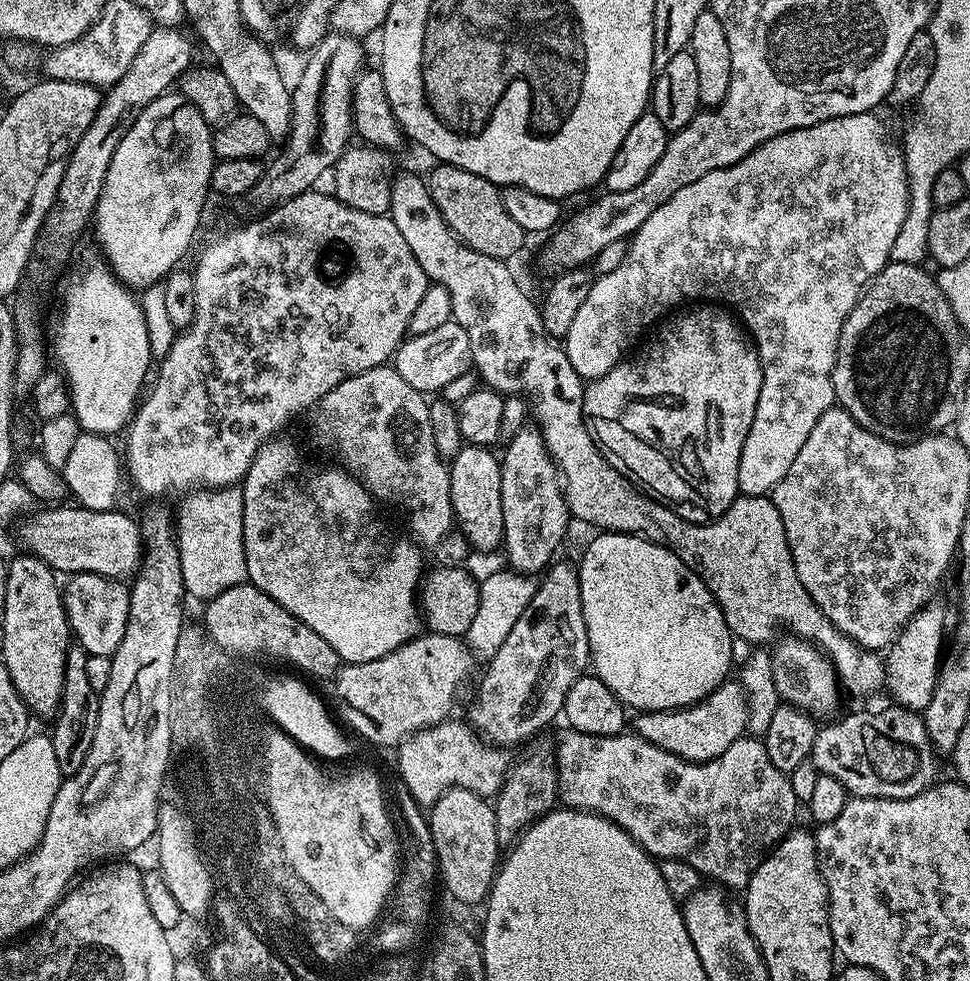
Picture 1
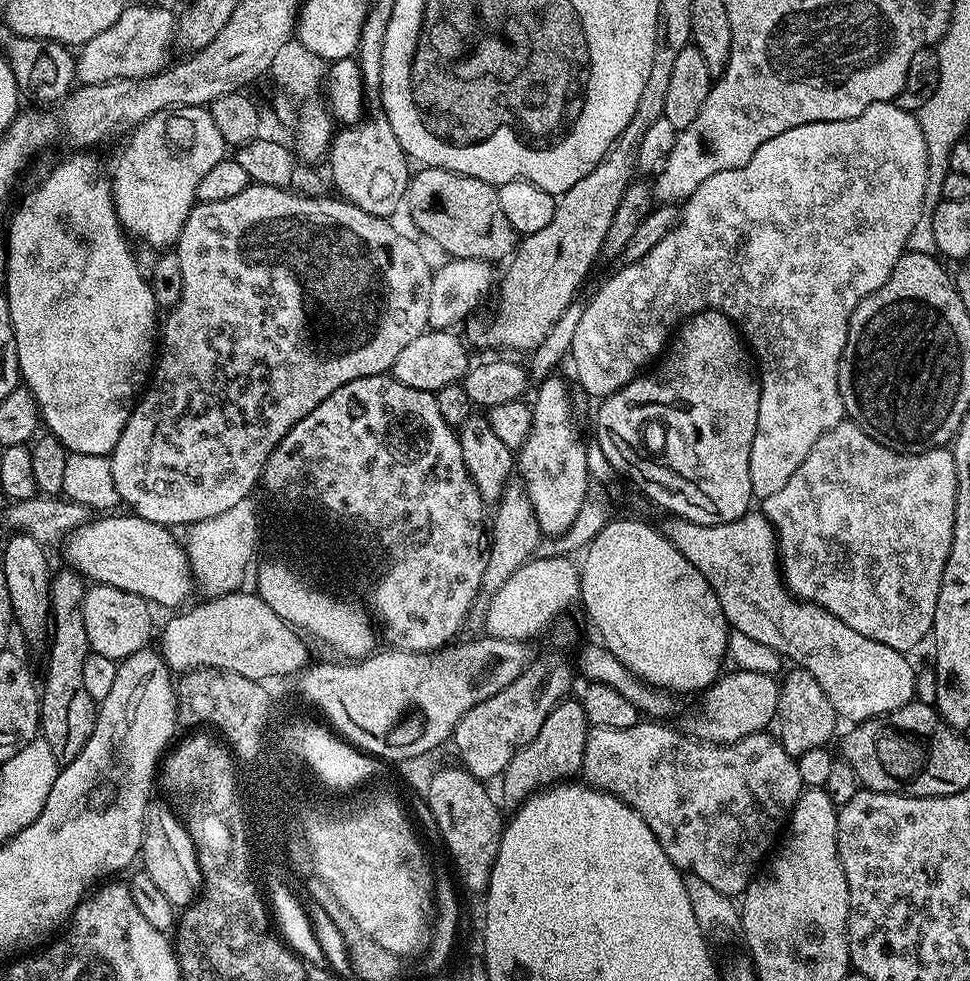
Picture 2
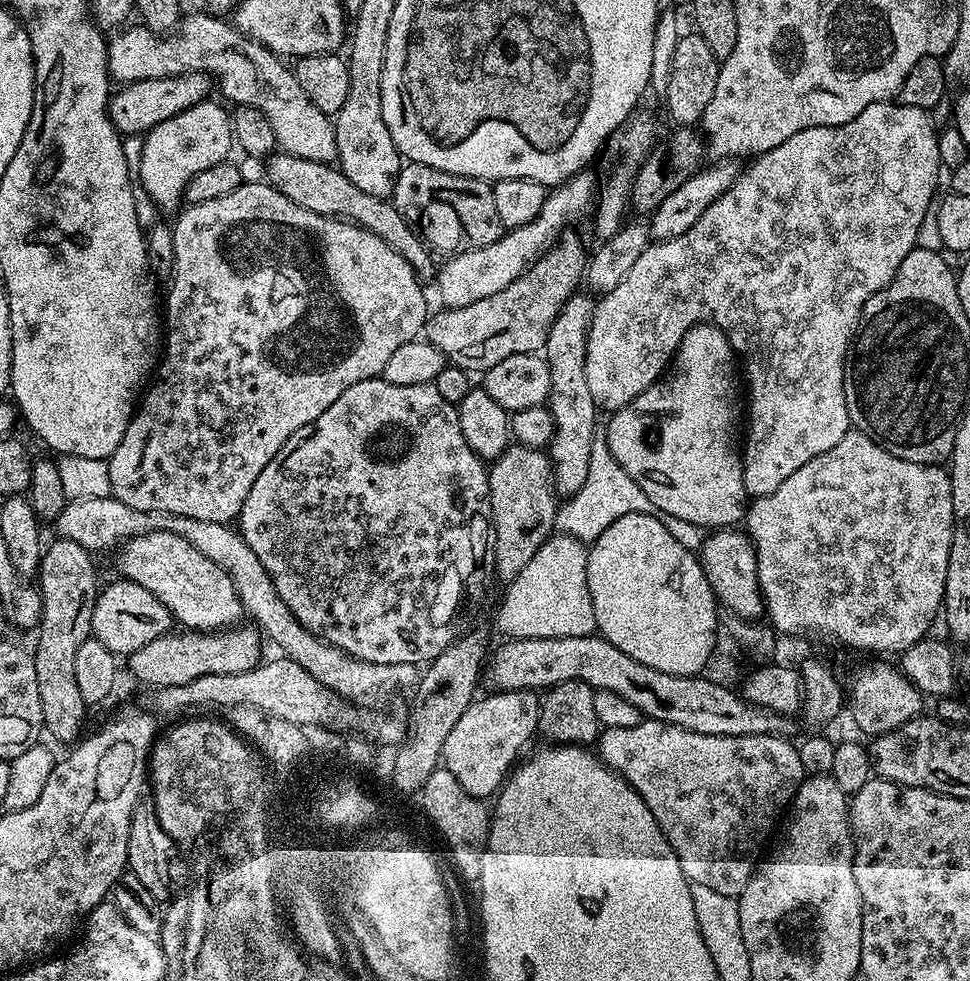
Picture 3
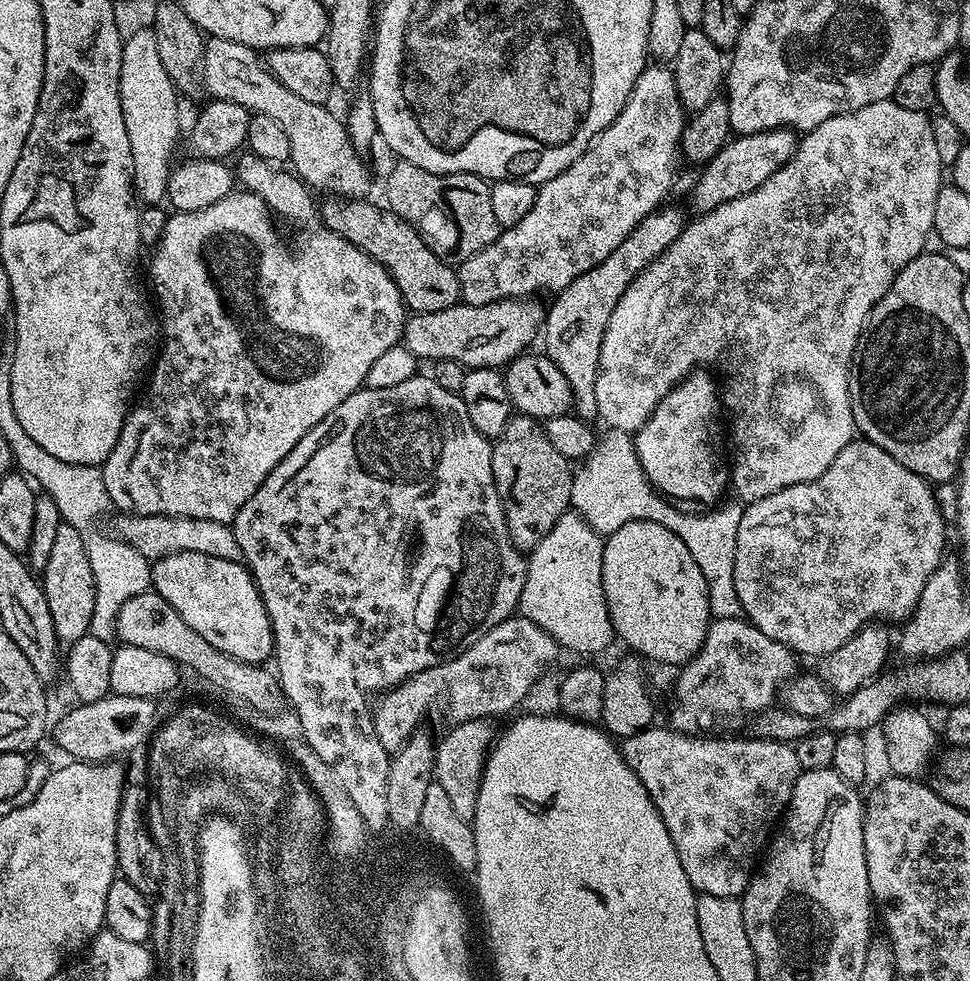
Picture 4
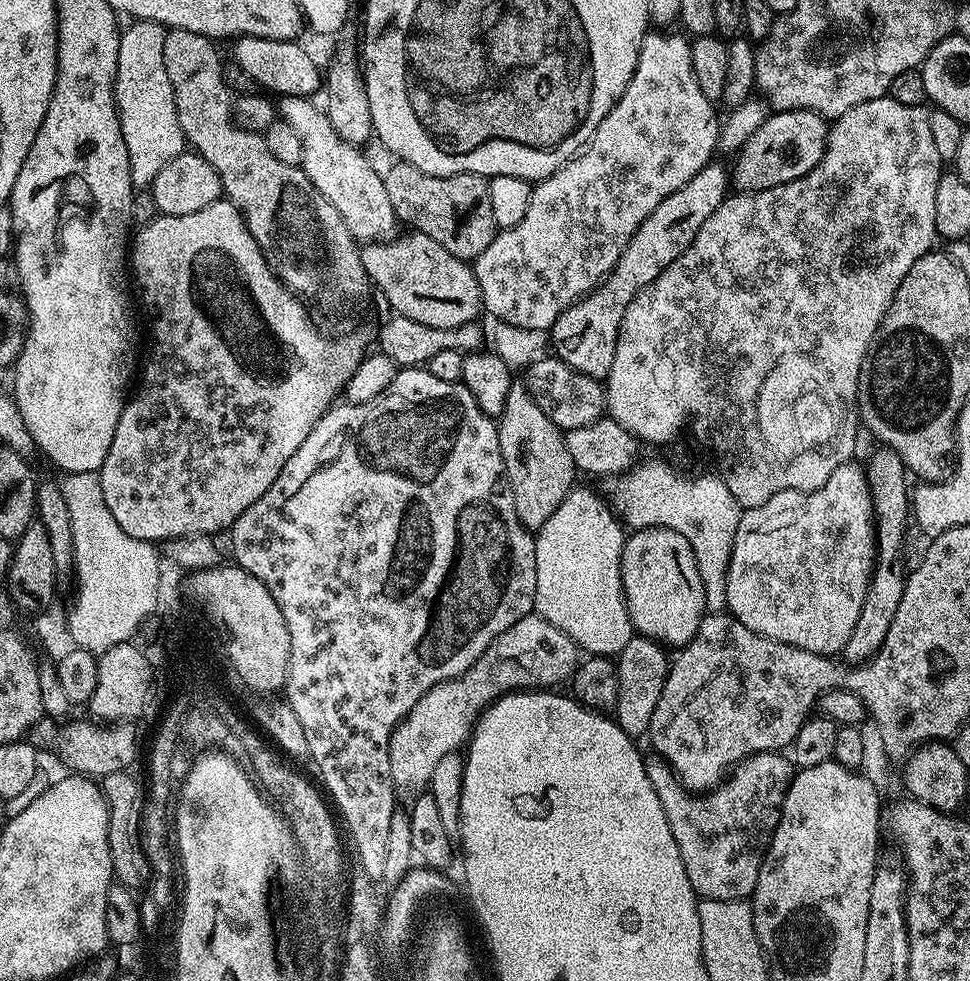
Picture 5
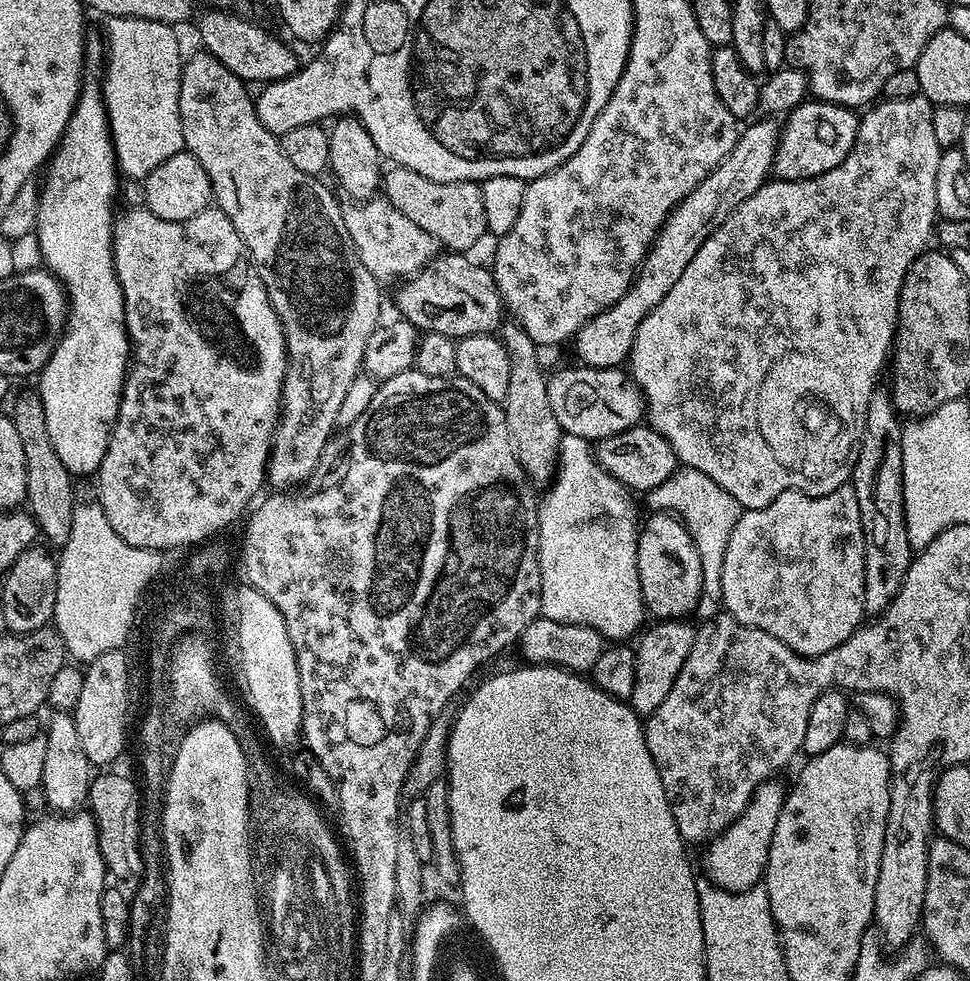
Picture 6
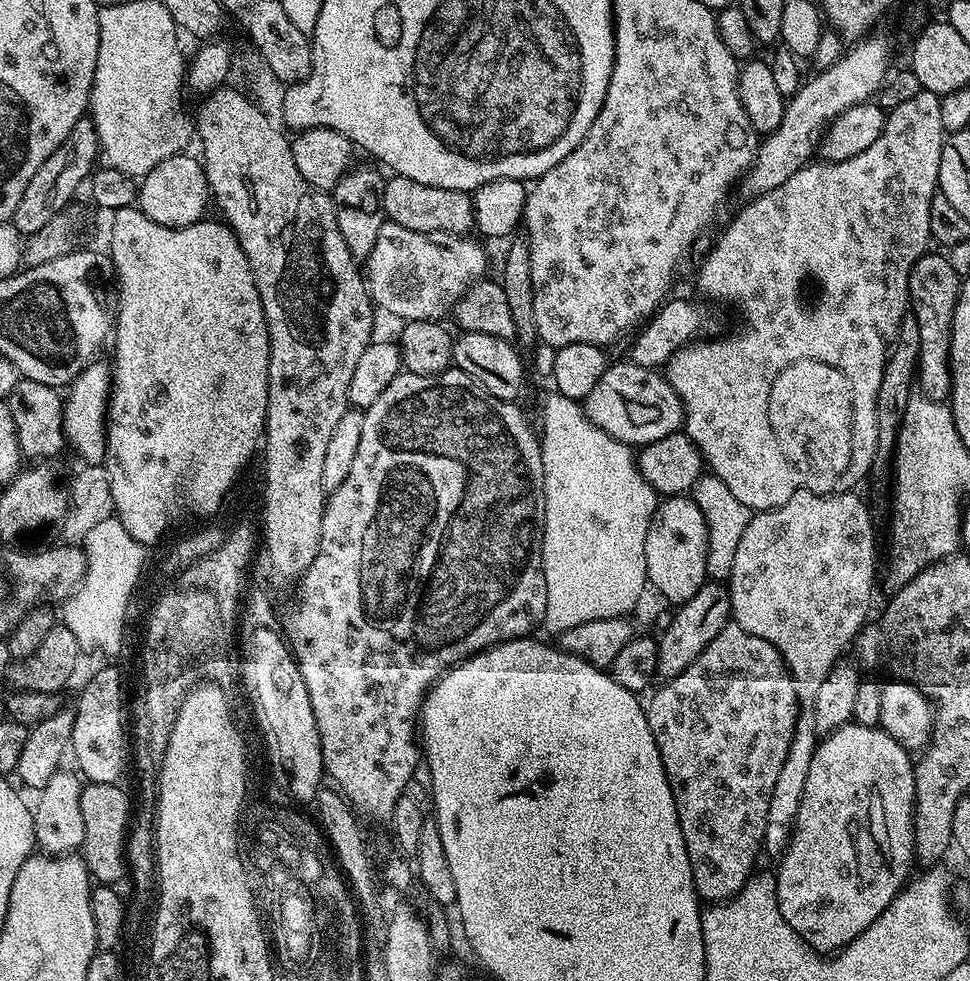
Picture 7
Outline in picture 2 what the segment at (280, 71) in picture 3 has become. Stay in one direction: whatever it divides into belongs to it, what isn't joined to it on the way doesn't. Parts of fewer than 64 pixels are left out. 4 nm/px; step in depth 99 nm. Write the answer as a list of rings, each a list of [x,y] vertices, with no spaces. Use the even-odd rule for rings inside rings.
[[[129,3],[118,18],[118,22],[114,22],[114,26],[110,26],[110,30],[102,30],[102,34],[98,34],[98,38],[90,38],[90,42],[86,42],[79,49],[76,56],[76,76],[79,83],[101,84],[122,78],[146,78],[158,74],[162,69],[167,68],[173,59],[176,21],[177,17],[171,16],[164,8],[147,8],[144,4]]]

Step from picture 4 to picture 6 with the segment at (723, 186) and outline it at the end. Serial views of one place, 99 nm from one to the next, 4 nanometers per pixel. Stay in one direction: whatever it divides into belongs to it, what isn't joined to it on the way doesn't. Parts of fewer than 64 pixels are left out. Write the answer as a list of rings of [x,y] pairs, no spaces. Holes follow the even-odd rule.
[[[808,98],[787,113],[780,129],[780,141],[774,154],[772,176],[778,180],[809,180],[834,170],[850,154],[858,138],[860,116],[841,104]]]

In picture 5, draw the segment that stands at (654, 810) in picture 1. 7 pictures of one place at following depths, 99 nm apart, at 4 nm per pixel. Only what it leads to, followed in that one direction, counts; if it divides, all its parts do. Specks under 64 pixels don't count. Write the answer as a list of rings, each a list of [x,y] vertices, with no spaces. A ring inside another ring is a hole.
[[[759,752],[737,764],[719,788],[701,796],[680,785],[679,778],[663,758],[655,754],[649,755],[644,765],[646,774],[658,794],[658,802],[662,802],[666,810],[666,822],[670,822],[674,842],[678,842],[678,850],[682,854],[682,866],[686,866],[690,886],[697,897],[706,900],[748,900],[756,889],[758,870],[780,821],[780,811],[788,788],[792,785],[793,761],[780,752]]]

